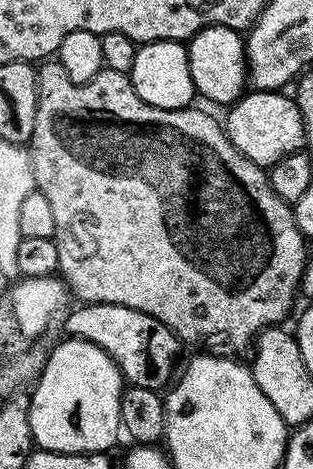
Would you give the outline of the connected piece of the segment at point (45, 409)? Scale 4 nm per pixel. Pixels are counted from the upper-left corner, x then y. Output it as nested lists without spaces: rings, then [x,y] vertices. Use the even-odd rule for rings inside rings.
[[[80,337],[66,340],[47,353],[39,379],[30,390],[29,427],[33,431],[35,445],[40,450],[52,453],[107,453],[110,445],[121,437],[119,420],[125,388],[123,372],[101,347],[82,341]]]

